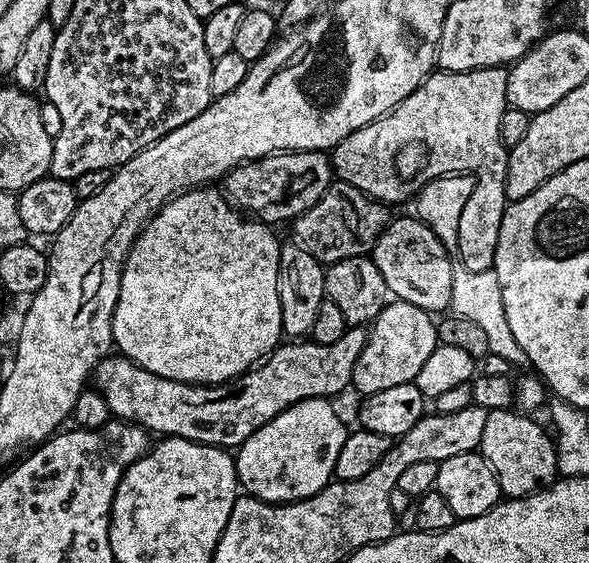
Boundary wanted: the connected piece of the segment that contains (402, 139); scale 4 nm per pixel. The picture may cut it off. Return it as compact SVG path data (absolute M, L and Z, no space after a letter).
M496 65L466 73L434 71L407 99L403 99L385 116L351 131L331 150L331 164L338 181L359 187L368 197L382 203L416 198L421 188L447 173L471 173L475 180L471 199L459 215L459 251L456 256L467 271L487 271L493 267L495 251L499 243L499 227L507 208L505 180L511 176L507 146L499 135L499 119L507 108L507 79L509 69Z

